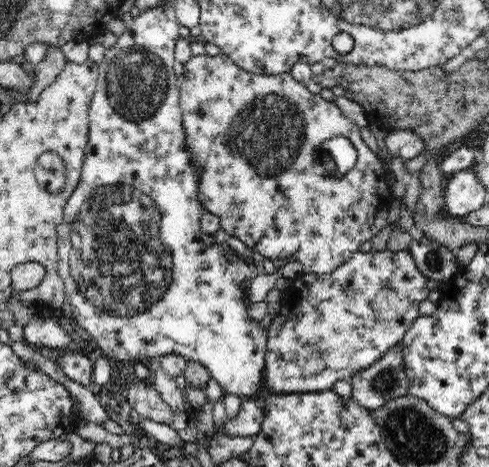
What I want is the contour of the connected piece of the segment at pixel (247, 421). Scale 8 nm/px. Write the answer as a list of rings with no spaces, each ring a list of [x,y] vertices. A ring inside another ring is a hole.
[[[246,400],[241,402],[239,413],[233,419],[228,419],[223,432],[219,435],[254,436],[258,434],[263,420],[263,402],[260,400]]]

